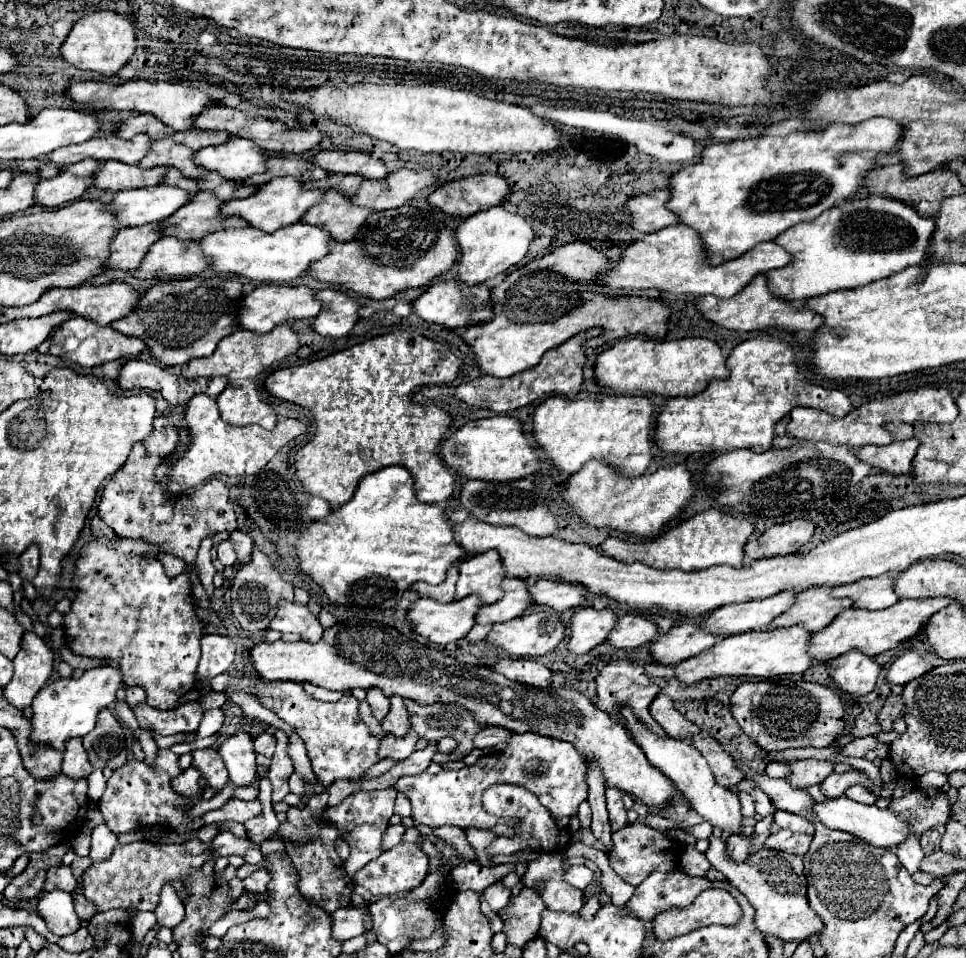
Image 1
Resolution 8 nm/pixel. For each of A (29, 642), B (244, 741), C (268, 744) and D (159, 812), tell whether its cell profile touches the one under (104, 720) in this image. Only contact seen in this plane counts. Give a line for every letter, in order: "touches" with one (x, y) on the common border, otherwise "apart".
A: apart
B: apart
C: apart
D: touches (122, 764)

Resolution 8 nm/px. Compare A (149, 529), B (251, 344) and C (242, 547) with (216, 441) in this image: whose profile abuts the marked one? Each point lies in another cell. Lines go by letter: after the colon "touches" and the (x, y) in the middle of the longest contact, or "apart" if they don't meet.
A: touches (177, 494)
B: touches (242, 425)
C: apart

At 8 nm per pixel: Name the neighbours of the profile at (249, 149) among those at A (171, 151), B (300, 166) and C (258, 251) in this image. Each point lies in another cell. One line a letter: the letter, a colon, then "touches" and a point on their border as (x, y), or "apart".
A: touches (197, 165)
B: touches (258, 173)
C: apart

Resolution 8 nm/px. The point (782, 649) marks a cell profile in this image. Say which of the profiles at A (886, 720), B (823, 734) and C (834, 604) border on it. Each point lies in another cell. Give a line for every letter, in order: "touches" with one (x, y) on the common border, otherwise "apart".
A: apart
B: touches (777, 677)
C: touches (792, 625)

